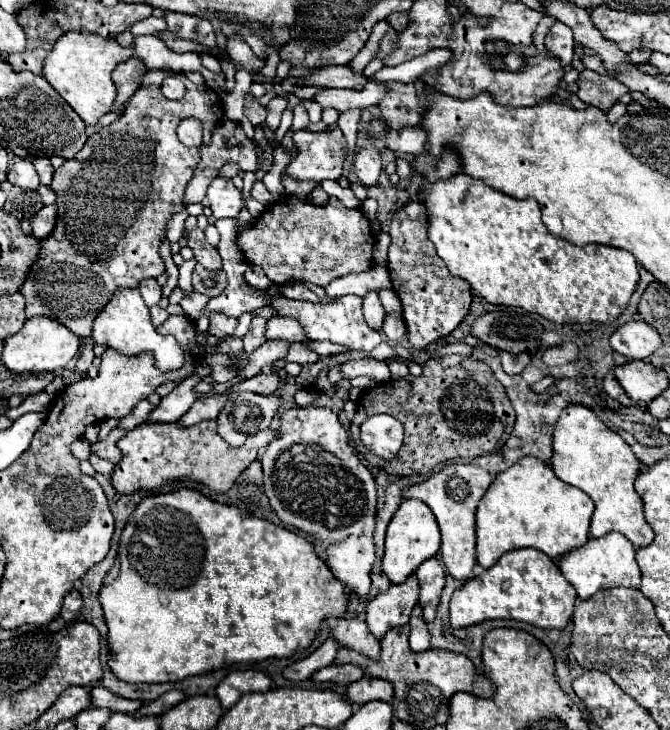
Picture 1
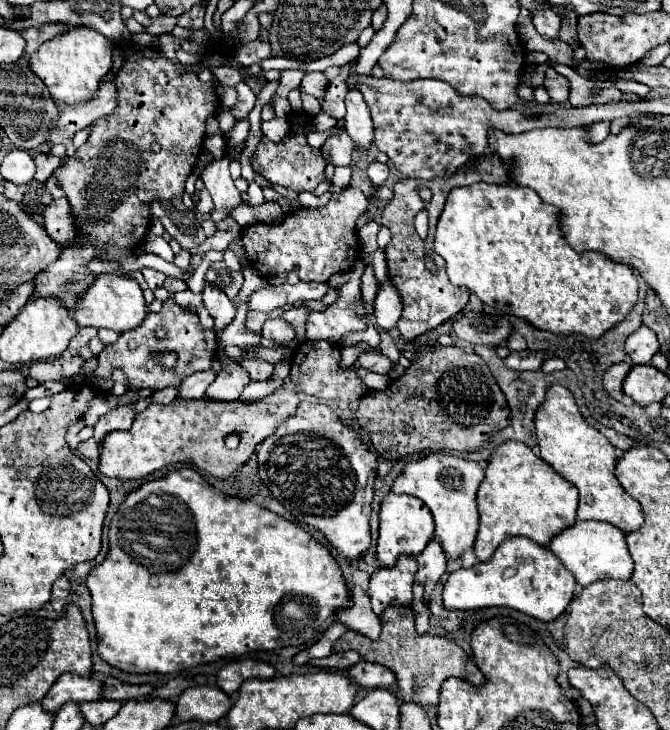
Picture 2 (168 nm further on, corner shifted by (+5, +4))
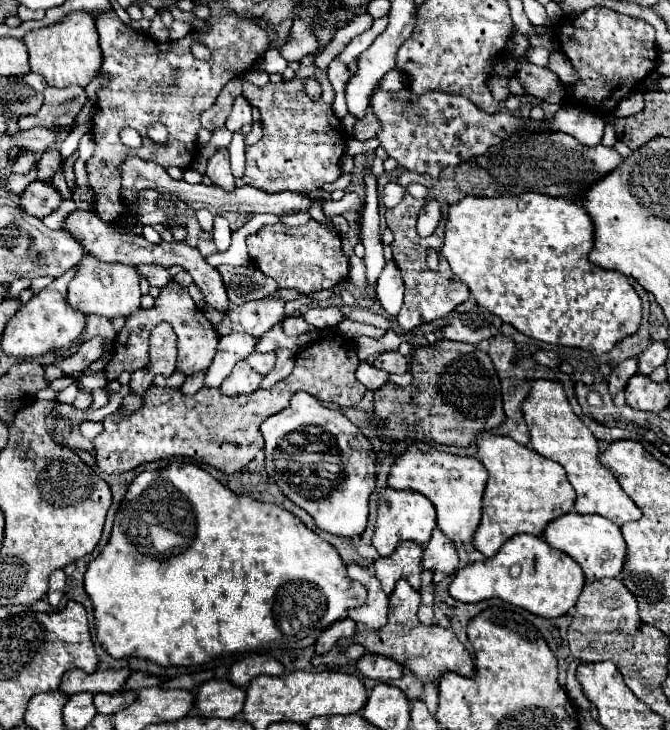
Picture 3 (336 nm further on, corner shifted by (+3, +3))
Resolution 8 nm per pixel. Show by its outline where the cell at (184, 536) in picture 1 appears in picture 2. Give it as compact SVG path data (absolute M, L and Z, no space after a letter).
M181 468L169 472L165 478L159 480L149 480L141 488L133 490L127 494L125 502L119 506L117 514L111 520L109 526L109 554L107 558L95 566L89 572L87 578L87 588L93 598L93 618L97 624L97 638L99 646L97 652L99 656L129 674L167 674L167 672L179 672L185 668L193 668L197 664L215 662L219 658L239 658L247 652L255 650L275 650L275 648L285 648L285 646L301 646L305 644L311 636L325 632L333 624L333 616L337 608L347 608L351 606L349 590L345 586L343 574L335 558L315 540L311 538L301 526L287 522L285 518L277 516L275 512L261 508L253 502L223 496L219 490L209 486L199 472L193 468Z

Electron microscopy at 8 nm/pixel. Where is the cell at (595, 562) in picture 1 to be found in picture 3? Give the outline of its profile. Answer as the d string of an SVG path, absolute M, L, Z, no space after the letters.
M571 511L571 513L561 515L559 519L551 521L545 527L543 537L551 547L561 549L569 557L573 557L577 563L581 563L581 569L583 569L587 581L597 581L603 577L619 577L621 575L623 559L627 553L625 539L621 537L621 529L601 515L581 515L581 513Z

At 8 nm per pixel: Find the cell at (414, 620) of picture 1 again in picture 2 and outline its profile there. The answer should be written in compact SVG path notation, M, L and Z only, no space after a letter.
M413 586L413 602L411 602L413 614L415 614L415 628L417 634L425 634L429 630L429 610L423 602L423 590L421 586Z

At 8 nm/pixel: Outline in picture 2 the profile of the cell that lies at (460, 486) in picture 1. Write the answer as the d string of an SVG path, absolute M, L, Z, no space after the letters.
M429 454L417 462L409 462L393 484L395 494L411 494L427 504L435 518L435 540L441 544L449 558L461 558L461 554L473 548L479 528L479 514L475 494L483 482L483 466L473 460L455 458L449 454Z

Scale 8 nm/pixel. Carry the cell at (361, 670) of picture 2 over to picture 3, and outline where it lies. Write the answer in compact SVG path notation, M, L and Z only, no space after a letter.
M365 653L357 661L357 669L365 677L377 679L377 681L393 681L393 679L399 679L403 675L403 667L395 659L373 655L373 653Z

